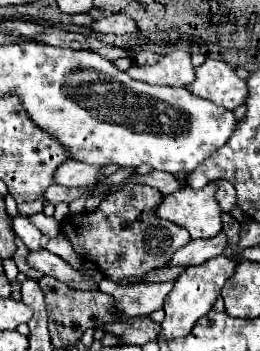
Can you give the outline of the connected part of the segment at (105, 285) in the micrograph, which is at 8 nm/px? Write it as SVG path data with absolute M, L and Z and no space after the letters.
M104 278L100 282L100 290L114 298L112 310L118 318L134 318L148 316L154 310L162 310L166 294L172 290L172 282L164 284L114 284Z

